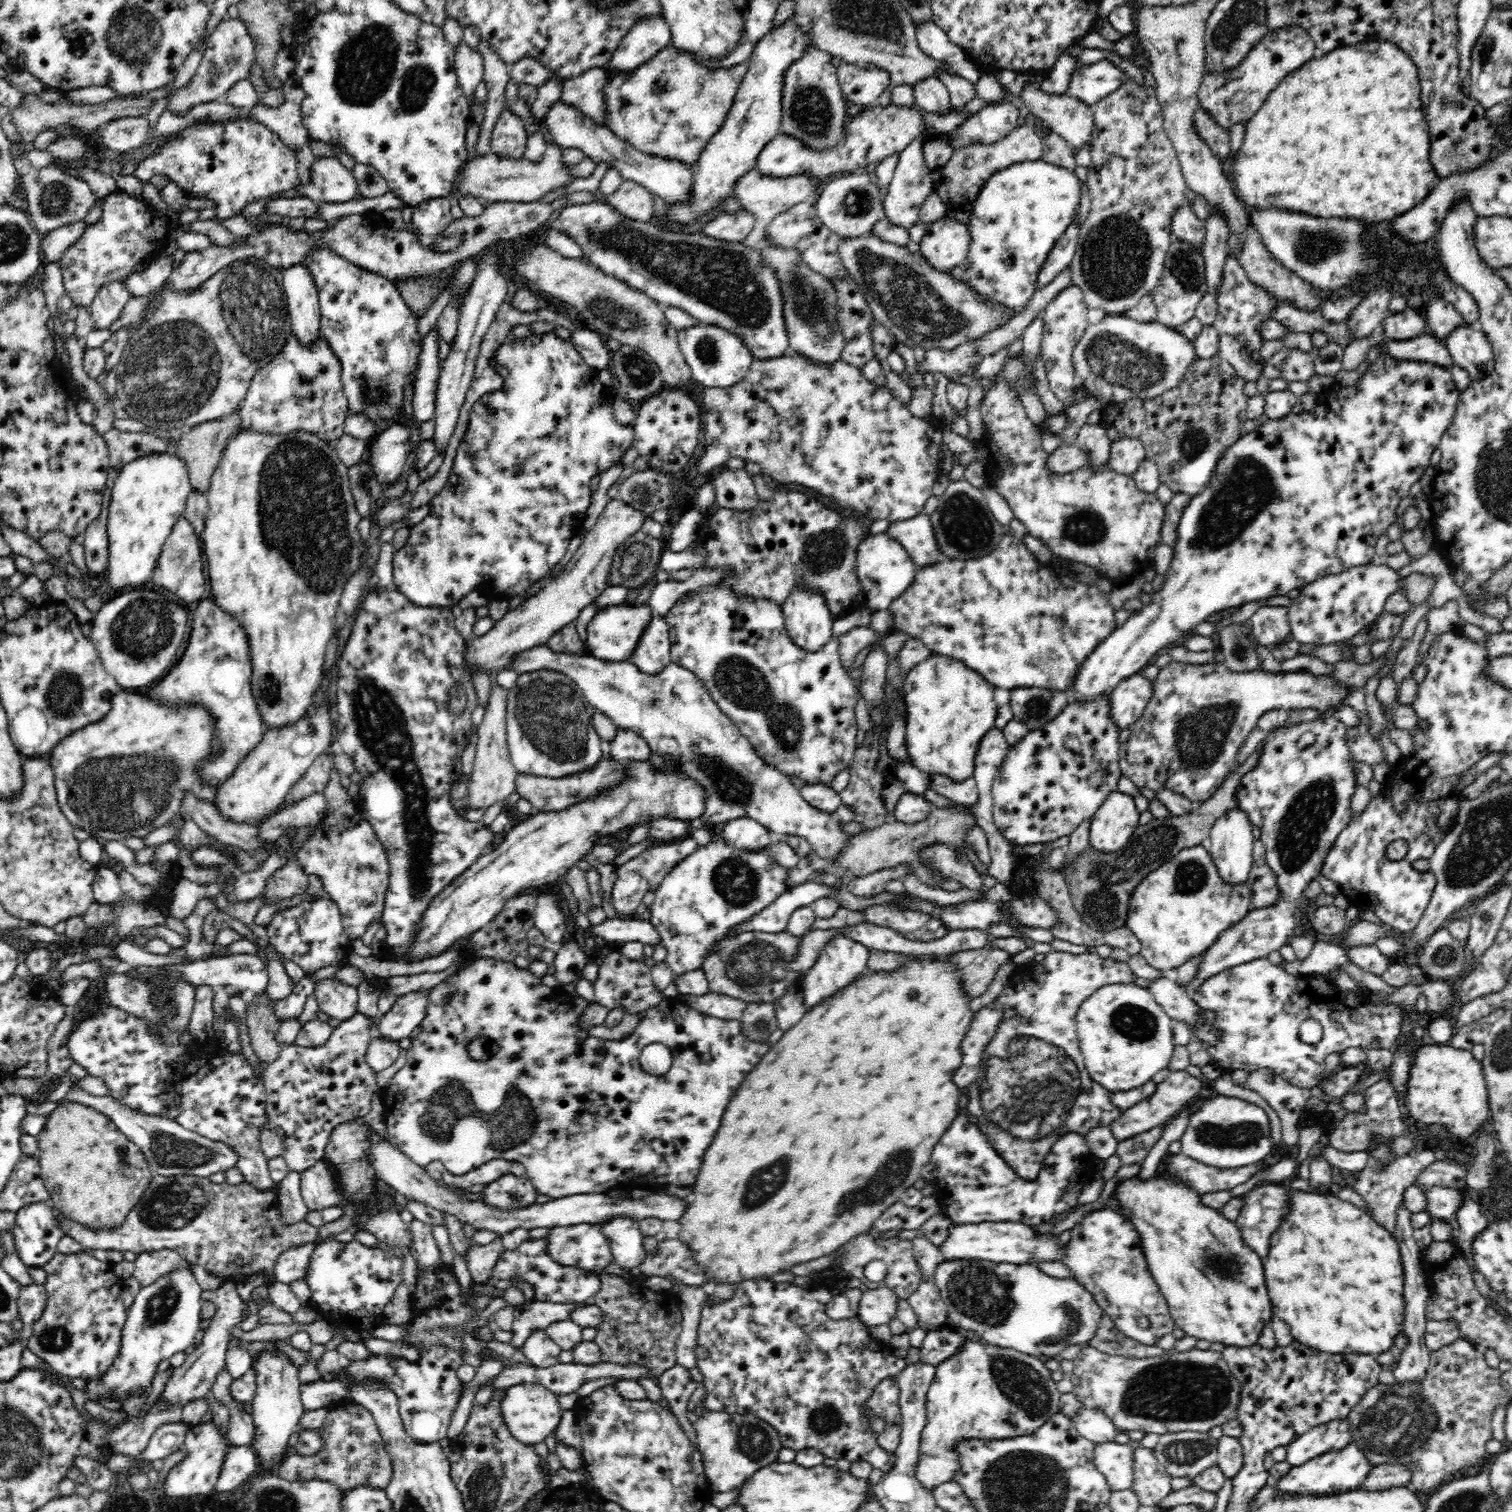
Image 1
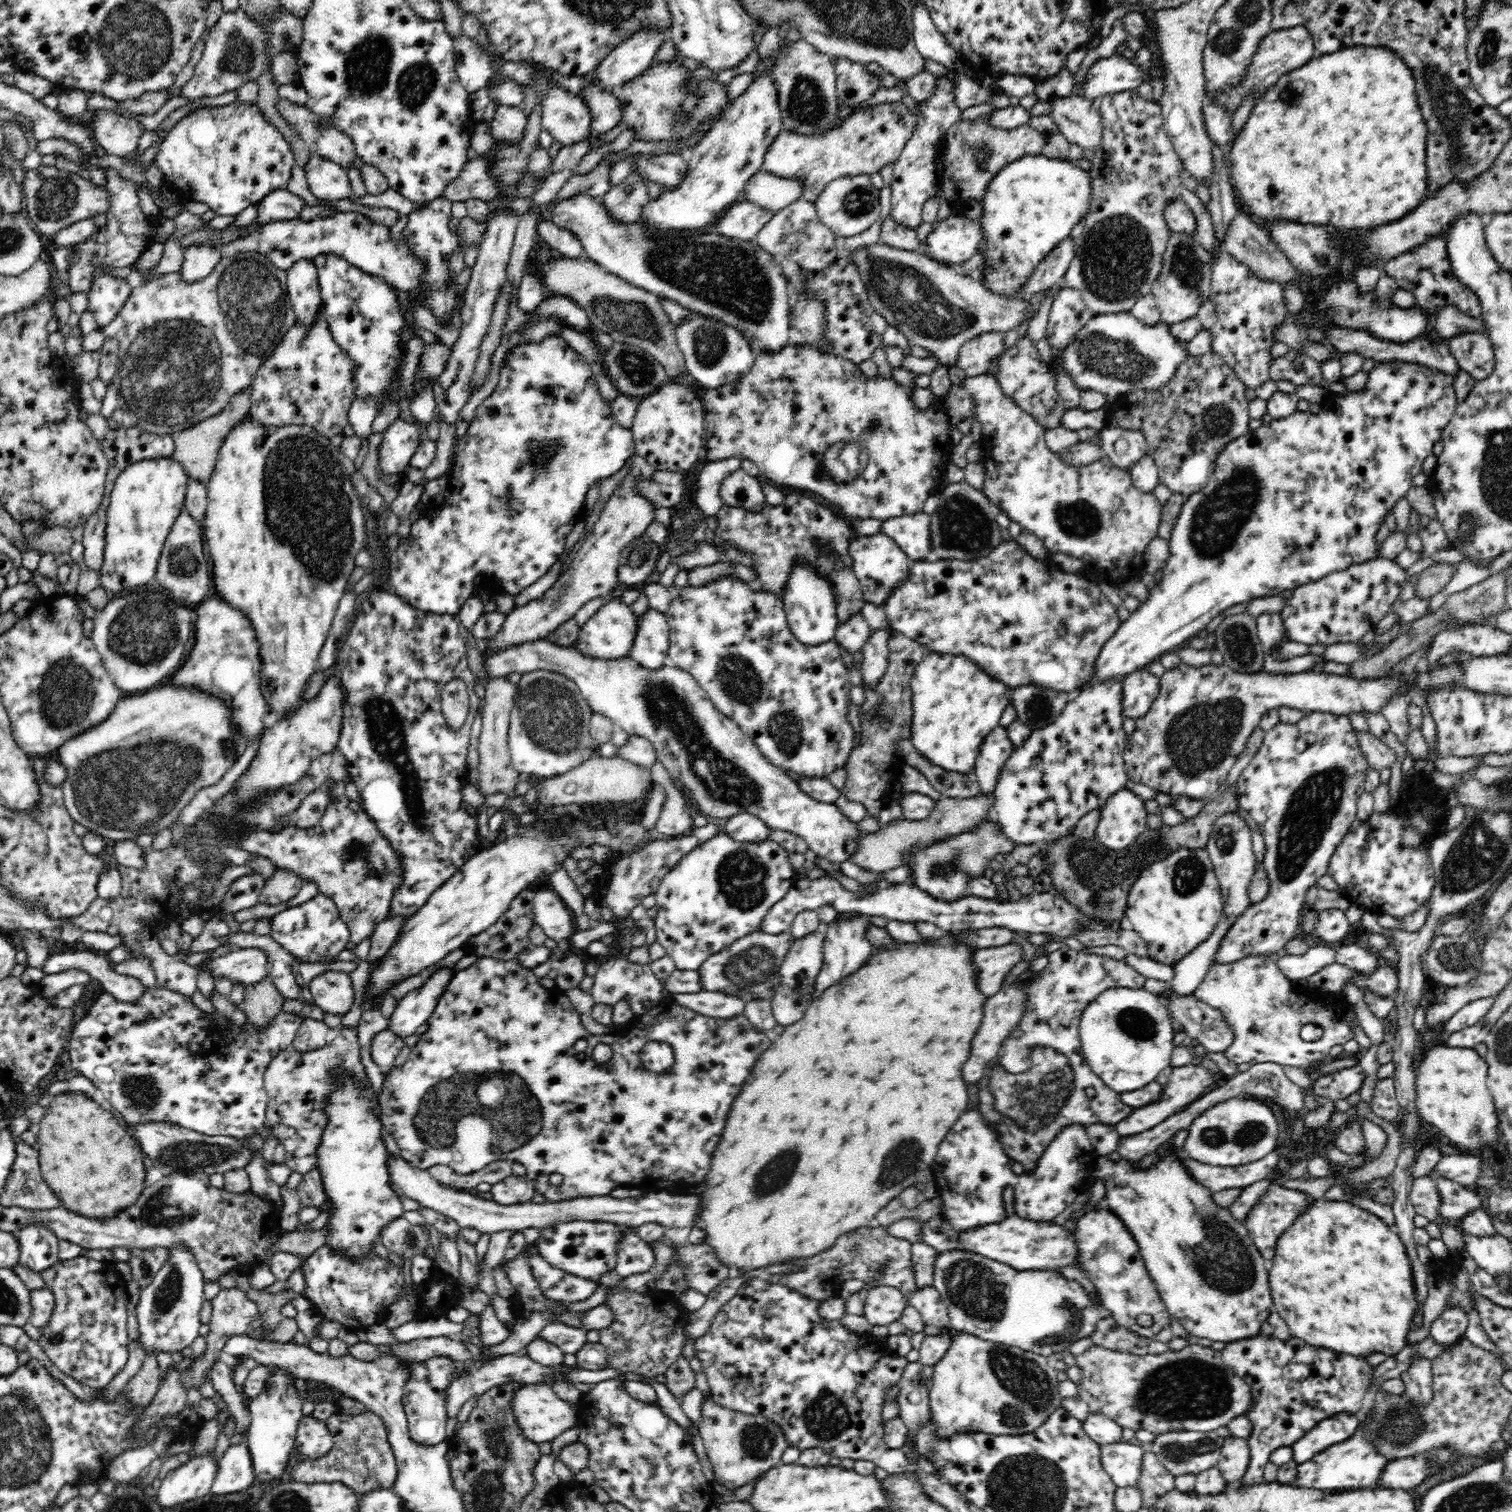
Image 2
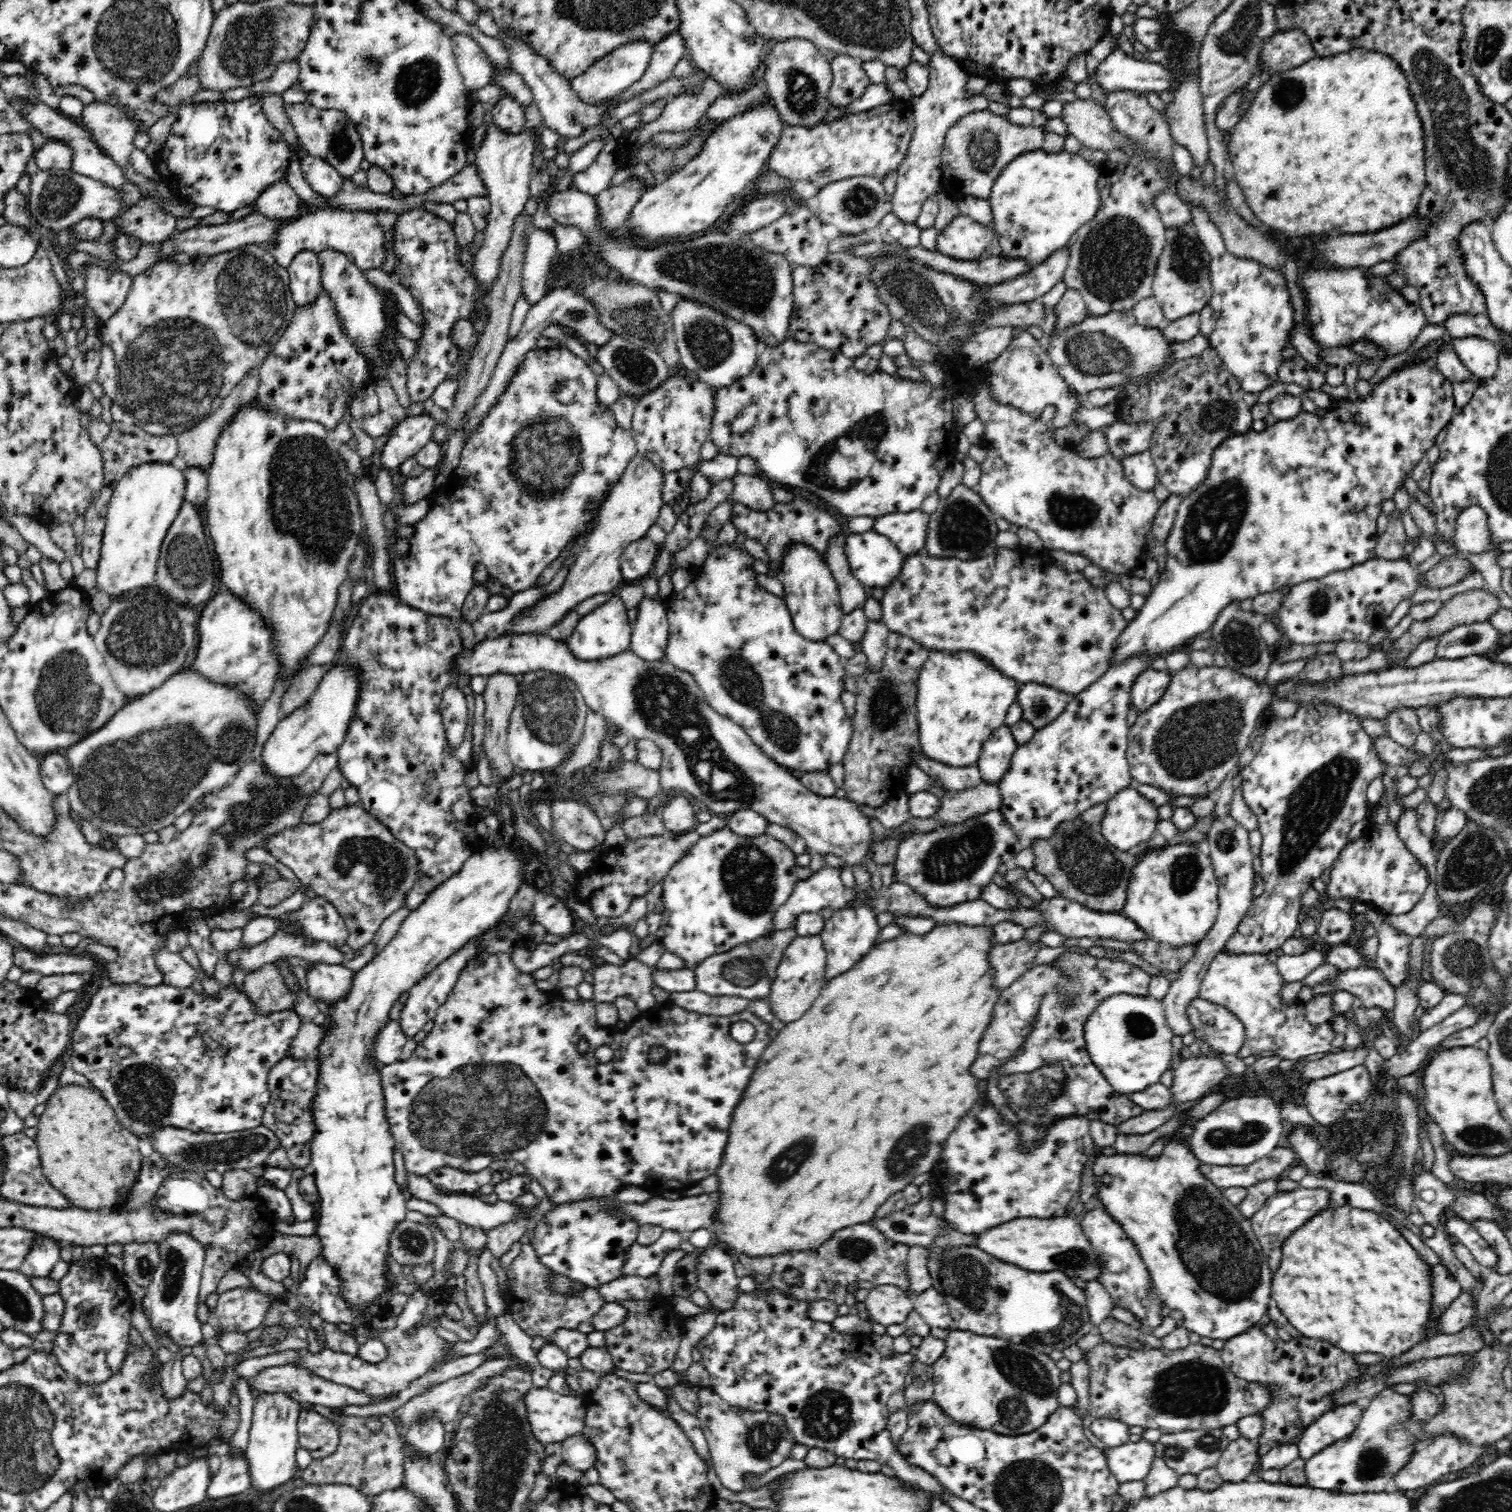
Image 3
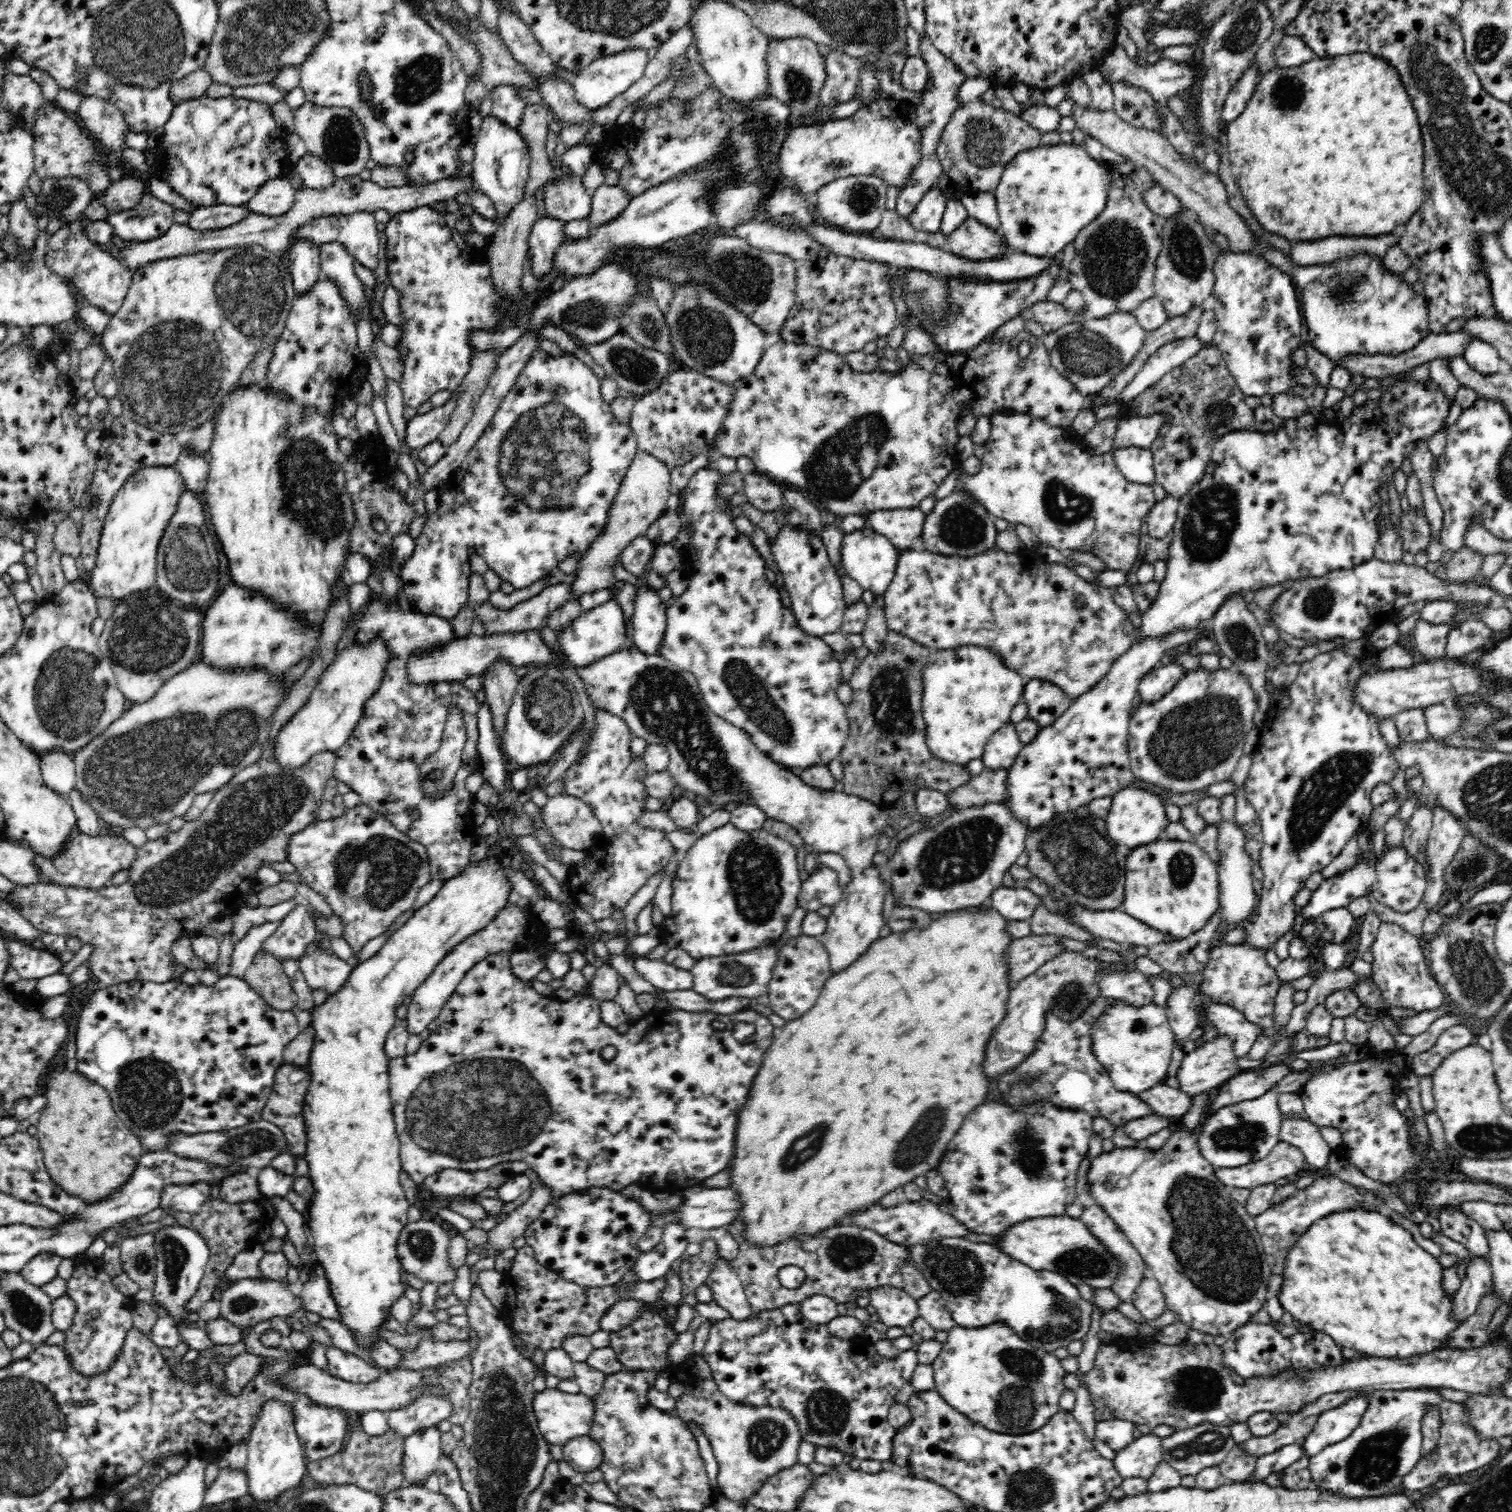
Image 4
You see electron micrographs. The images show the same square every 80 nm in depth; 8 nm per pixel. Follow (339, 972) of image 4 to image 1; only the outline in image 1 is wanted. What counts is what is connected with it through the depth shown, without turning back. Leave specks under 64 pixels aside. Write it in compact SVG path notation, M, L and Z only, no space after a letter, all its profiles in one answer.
M334 979L318 981L313 996L320 1011L340 1022L352 1018L358 1012L356 987L342 984Z

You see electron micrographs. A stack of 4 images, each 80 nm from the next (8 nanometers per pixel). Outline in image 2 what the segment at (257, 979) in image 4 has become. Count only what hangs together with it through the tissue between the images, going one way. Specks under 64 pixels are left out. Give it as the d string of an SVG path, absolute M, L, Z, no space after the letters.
M266 977L261 983L245 988L241 1010L256 1031L263 1031L280 1012L282 1002L284 997L276 991L270 977Z

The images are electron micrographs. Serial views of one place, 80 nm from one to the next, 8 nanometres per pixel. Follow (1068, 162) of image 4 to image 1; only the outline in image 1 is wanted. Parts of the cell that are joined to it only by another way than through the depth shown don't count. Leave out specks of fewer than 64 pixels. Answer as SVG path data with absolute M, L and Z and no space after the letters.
M1042 159L1012 164L1011 167L999 170L980 188L972 204L970 220L967 223L970 246L966 262L963 263L966 279L962 278L962 283L966 283L986 301L1006 307L1010 313L1008 321L1014 315L1020 314L1038 288L1038 275L1047 256L1075 218L1079 208L1078 202L1080 180L1074 171Z

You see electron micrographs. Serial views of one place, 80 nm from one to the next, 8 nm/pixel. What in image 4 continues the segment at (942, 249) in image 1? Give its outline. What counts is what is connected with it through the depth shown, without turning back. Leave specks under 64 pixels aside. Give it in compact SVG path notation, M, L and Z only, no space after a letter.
M967 217L954 231L945 236L950 252L972 260L986 260L1000 256L1004 239L998 231Z

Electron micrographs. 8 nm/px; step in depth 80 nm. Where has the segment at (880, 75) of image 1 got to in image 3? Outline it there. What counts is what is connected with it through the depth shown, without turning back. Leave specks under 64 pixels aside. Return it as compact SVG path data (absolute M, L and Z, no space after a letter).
M839 54L831 56L830 61L834 78L828 99L832 106L848 107L854 100L864 96L872 82L862 69L863 61L860 58Z

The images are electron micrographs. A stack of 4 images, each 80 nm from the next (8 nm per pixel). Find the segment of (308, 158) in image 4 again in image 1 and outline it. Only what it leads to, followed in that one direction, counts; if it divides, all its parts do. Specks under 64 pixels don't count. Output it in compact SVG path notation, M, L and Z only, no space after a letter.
M332 157L315 160L310 184L299 184L296 194L320 202L347 202L355 198L358 190L352 170Z

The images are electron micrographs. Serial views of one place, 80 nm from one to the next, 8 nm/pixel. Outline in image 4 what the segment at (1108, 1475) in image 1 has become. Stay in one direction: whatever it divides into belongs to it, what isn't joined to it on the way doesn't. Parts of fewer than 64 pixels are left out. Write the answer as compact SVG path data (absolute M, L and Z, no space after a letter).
M1149 1433L1130 1442L1126 1448L1116 1450L1112 1458L1114 1468L1122 1480L1127 1478L1145 1478L1155 1471L1156 1464L1162 1460L1161 1438Z

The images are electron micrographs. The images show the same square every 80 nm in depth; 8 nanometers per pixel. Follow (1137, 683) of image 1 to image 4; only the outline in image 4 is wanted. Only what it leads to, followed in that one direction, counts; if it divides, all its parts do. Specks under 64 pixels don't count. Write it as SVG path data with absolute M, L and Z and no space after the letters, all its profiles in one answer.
M1176 663L1160 665L1153 668L1140 680L1137 688L1137 695L1142 704L1152 704L1161 700L1172 687L1180 680L1184 669Z

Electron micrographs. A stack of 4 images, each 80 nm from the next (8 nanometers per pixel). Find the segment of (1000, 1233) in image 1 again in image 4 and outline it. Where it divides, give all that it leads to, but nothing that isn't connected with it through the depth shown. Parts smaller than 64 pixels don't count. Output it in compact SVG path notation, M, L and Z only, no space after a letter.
M1066 1213L1060 1216L1047 1216L1040 1217L1039 1219L1026 1219L1022 1222L1012 1224L1008 1226L1000 1236L993 1236L994 1241L990 1245L994 1245L996 1249L1000 1249L1000 1252L1004 1255L1012 1257L1028 1265L1035 1271L1052 1271L1058 1272L1062 1276L1065 1276L1072 1284L1088 1284L1093 1288L1109 1288L1112 1286L1112 1282L1116 1280L1116 1274L1118 1274L1118 1261L1104 1249L1104 1245L1092 1236L1092 1233L1088 1231L1088 1227L1079 1219L1070 1217Z

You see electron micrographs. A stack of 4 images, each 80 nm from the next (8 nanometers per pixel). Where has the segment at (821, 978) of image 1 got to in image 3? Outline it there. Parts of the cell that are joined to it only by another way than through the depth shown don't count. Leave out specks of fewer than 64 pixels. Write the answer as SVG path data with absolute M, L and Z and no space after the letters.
M860 903L857 907L835 910L833 915L825 921L824 928L819 934L826 951L824 982L850 971L879 943L881 928L876 923L876 916L877 914L870 907Z

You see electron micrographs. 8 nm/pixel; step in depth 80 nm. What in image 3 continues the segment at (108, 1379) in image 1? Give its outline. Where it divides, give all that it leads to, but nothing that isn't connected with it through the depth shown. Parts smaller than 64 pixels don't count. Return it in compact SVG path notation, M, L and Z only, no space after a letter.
M172 1233L160 1244L161 1261L153 1279L141 1296L142 1312L151 1325L156 1340L168 1337L179 1347L202 1342L202 1325L198 1320L199 1290L203 1279L204 1247L188 1233Z

